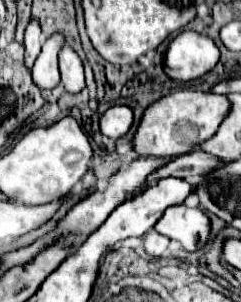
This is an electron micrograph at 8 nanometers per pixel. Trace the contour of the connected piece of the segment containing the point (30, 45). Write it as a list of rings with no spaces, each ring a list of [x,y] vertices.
[[[30,22],[28,28],[26,28],[26,36],[24,36],[24,48],[26,48],[26,54],[24,54],[24,64],[28,70],[32,70],[38,54],[40,54],[40,48],[42,48],[42,40],[40,40],[40,26],[38,22]]]

